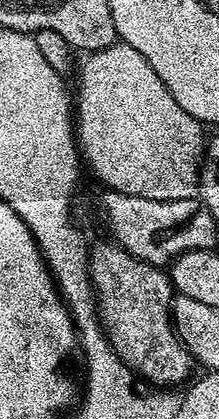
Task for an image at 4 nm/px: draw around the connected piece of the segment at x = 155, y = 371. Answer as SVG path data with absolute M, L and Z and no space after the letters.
M114 242L90 249L87 272L95 291L99 327L111 349L140 381L151 386L179 386L191 372L193 357L173 323L173 289L162 267L146 264Z

